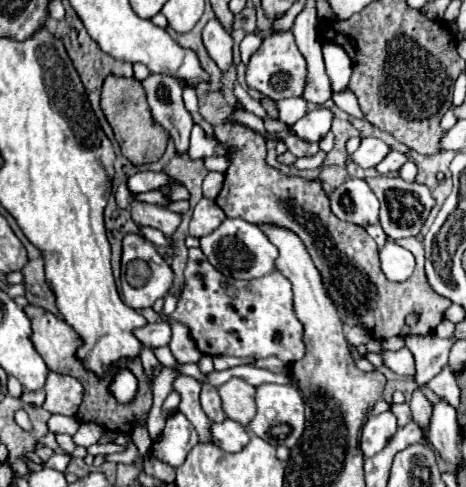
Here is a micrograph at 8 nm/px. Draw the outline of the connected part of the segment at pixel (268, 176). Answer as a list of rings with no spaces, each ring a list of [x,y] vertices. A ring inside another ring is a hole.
[[[242,124],[214,126],[216,138],[230,148],[228,170],[224,174],[224,188],[216,196],[216,204],[230,218],[242,218],[252,224],[274,222],[296,232],[306,244],[316,268],[322,274],[328,296],[338,308],[338,316],[346,326],[362,324],[372,338],[386,340],[392,336],[410,334],[434,334],[442,322],[450,300],[436,296],[428,288],[424,276],[424,250],[418,238],[400,240],[398,244],[410,250],[416,258],[416,270],[406,282],[390,282],[384,278],[378,266],[378,244],[366,234],[362,226],[338,220],[328,204],[328,196],[322,192],[316,180],[302,180],[298,176],[284,176],[278,170],[266,166],[266,146],[260,134],[250,132]],[[418,314],[414,326],[406,324],[406,316]]]

